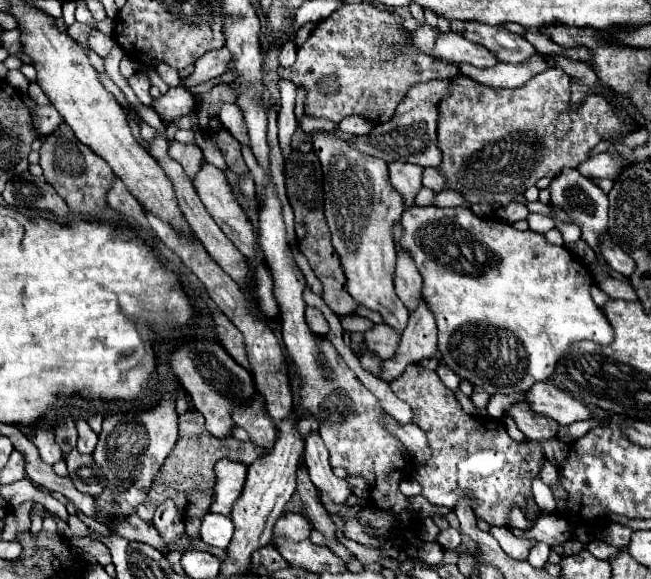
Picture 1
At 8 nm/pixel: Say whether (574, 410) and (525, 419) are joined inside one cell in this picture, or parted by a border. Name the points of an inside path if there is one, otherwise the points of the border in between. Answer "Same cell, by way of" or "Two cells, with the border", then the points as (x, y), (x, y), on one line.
Two cells, with the border (523, 400), (530, 404), (532, 411), (554, 419), (559, 426)

